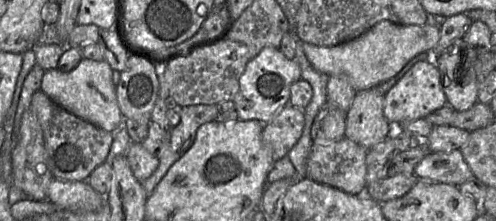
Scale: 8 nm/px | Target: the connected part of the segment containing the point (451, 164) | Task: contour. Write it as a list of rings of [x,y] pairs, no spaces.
[[[460,149],[430,152],[416,165],[414,173],[418,178],[429,178],[456,186],[474,176]]]

